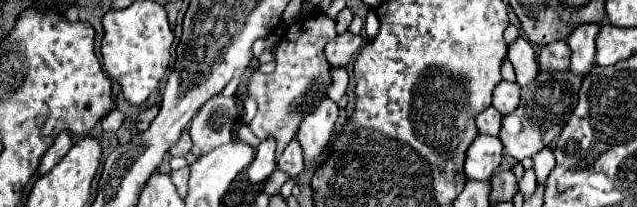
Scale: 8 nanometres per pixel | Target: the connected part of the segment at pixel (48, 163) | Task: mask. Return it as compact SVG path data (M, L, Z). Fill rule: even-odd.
M62 133L62 135L58 135L58 139L54 141L54 145L44 153L44 157L40 159L40 165L38 165L38 169L36 169L36 175L46 175L66 153L68 153L68 149L72 147L72 135L70 133Z

